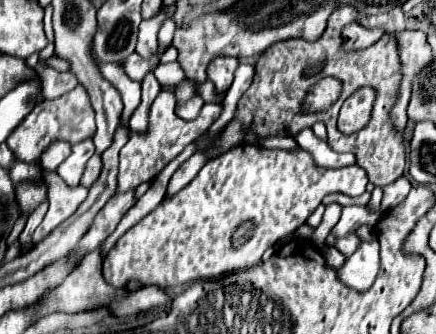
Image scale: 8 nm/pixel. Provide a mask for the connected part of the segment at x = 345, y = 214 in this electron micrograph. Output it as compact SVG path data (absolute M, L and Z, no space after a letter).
M343 207L341 219L331 229L331 235L335 239L341 239L341 237L349 235L351 231L355 231L361 223L369 223L373 227L379 221L379 217L381 217L381 211L379 213L373 213L367 207Z

